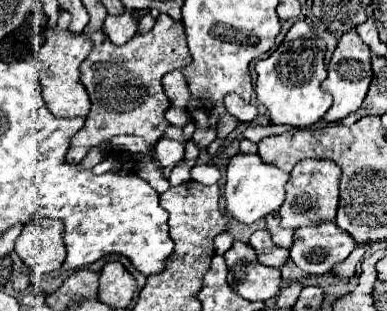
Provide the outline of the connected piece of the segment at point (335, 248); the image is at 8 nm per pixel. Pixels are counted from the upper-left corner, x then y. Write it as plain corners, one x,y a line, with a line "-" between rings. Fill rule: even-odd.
323,222
295,230
293,250
289,254
305,274
327,274
335,264
343,262
355,246
357,242
335,222

